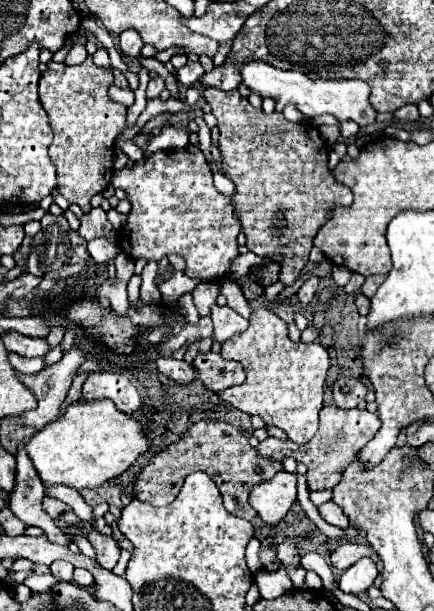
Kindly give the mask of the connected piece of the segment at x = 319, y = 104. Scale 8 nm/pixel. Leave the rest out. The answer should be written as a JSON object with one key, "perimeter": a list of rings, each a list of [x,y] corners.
{"perimeter":[[[251,61],[241,67],[243,85],[251,91],[261,93],[261,97],[277,99],[277,111],[283,111],[287,103],[295,103],[305,117],[315,117],[329,113],[337,121],[355,121],[357,125],[365,127],[375,123],[377,111],[369,103],[369,85],[361,79],[309,79],[301,71],[281,71],[273,65],[265,65],[263,61]]]}

